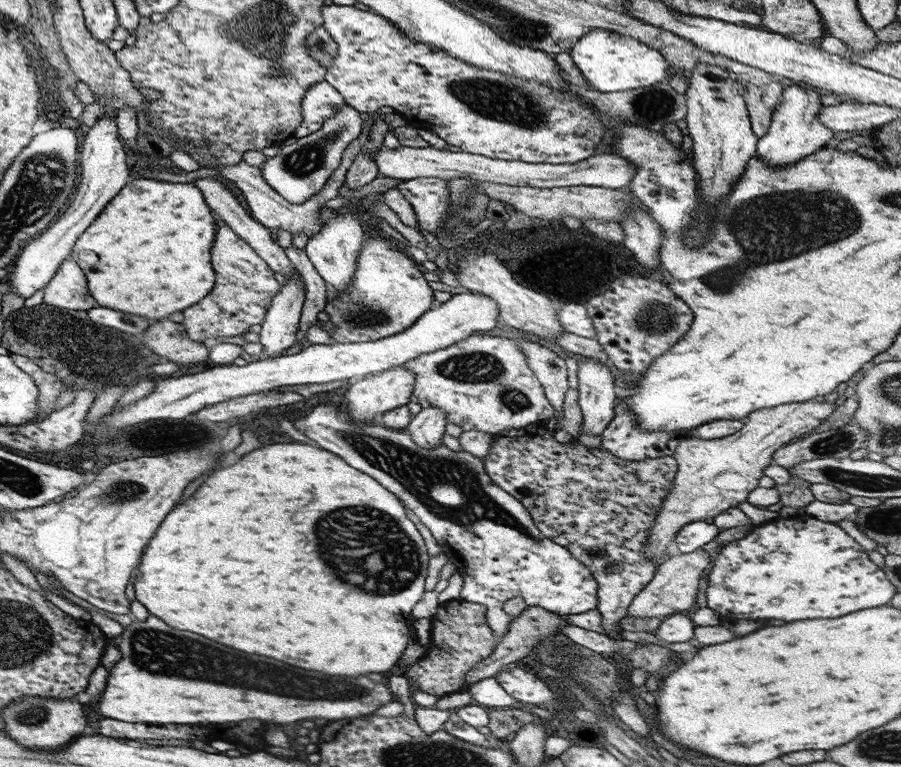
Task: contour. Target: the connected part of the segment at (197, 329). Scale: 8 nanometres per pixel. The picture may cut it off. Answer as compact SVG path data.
M217 216L211 245L211 266L215 278L213 290L201 298L201 302L183 309L180 322L189 340L201 342L208 348L217 342L229 341L230 337L244 335L251 324L261 324L267 305L280 288L267 263Z

